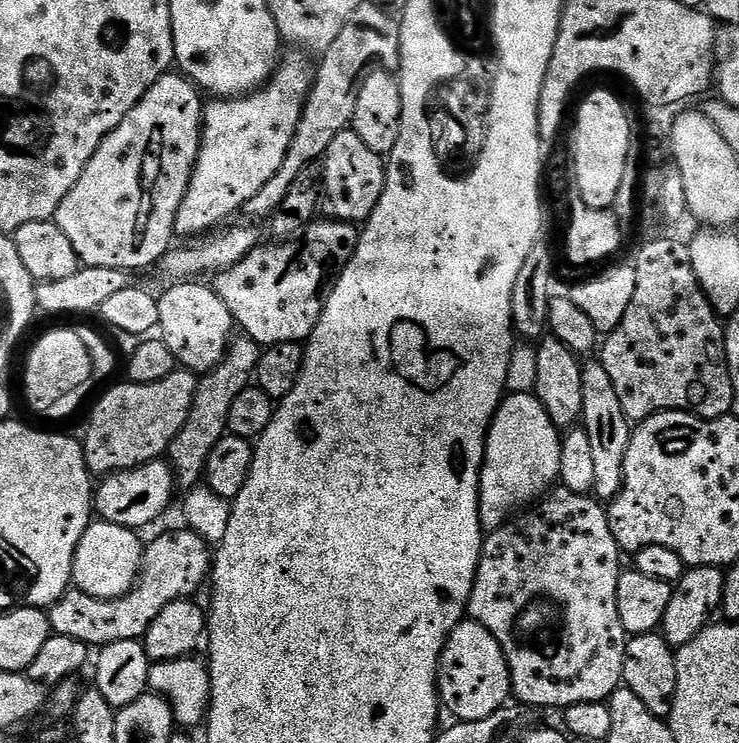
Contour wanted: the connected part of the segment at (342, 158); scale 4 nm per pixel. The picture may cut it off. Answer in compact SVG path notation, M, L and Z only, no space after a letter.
M345 130L330 142L322 157L322 208L333 220L349 222L367 221L368 215L378 206L378 198L382 198L384 174L386 171L385 157L374 154L362 138L351 130Z

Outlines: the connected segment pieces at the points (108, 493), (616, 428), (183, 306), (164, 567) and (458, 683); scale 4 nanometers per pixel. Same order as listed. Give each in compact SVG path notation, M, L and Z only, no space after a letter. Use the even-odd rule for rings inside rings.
M163 459L139 464L124 472L110 472L95 485L94 512L105 524L141 530L152 524L168 508L174 493L174 473Z
M599 362L585 363L582 367L582 410L582 426L586 434L590 434L590 447L594 449L594 492L601 501L610 502L624 484L624 455L632 437L632 428L622 410L622 402L618 402L614 382L610 382L610 374L606 374Z
M204 282L173 283L172 289L159 297L158 332L164 344L170 346L170 354L174 354L181 369L205 374L216 368L229 351L234 321L226 302L218 298L215 287L208 285L207 288L200 283Z
M181 526L173 532L164 532L149 544L147 541L135 588L119 600L99 600L85 592L70 590L47 609L52 632L66 638L78 638L78 642L89 646L140 640L148 633L150 622L154 622L154 618L158 618L170 602L195 597L195 592L209 583L213 559L214 552L208 541L203 540L193 528Z
M471 618L465 619L444 645L440 655L438 695L441 705L447 711L449 708L460 722L492 716L505 707L509 703L508 696L510 700L513 695L512 675L502 646Z

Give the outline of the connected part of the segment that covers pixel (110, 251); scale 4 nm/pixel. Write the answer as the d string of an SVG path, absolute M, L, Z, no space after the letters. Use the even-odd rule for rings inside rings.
M165 74L165 76L133 106L130 110L130 114L126 114L126 118L122 118L122 122L117 128L100 143L98 150L94 150L94 158L90 158L90 162L86 162L86 170L82 170L82 178L78 178L78 182L74 182L70 194L66 194L66 198L62 198L62 202L58 206L54 223L60 227L62 234L66 234L66 238L70 238L70 246L74 246L74 254L78 254L81 265L89 268L93 268L94 266L106 266L107 268L123 268L125 270L133 270L132 268L151 269L167 254L169 248L173 247L178 206L182 206L182 198L186 194L192 172L196 169L196 159L200 153L200 138L202 135L205 105L203 103L200 104L201 93L187 76L183 74L172 75L173 74Z

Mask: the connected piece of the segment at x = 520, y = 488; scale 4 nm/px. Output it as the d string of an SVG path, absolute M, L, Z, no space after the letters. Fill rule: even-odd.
M516 390L500 401L500 408L492 418L492 427L488 429L488 442L484 445L484 467L480 469L480 527L485 533L498 531L521 510L539 501L559 481L561 439L561 429L554 426L550 414L546 414L536 395Z

